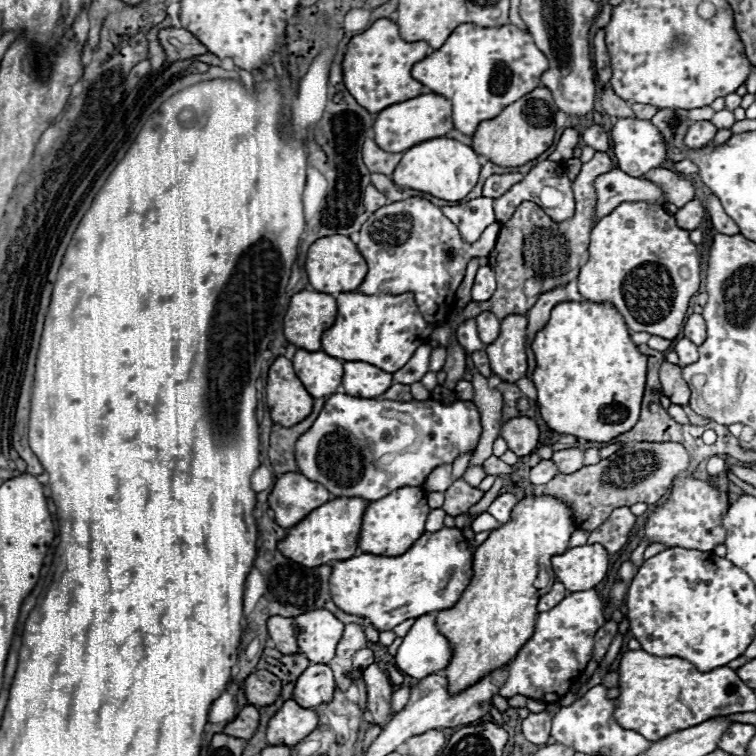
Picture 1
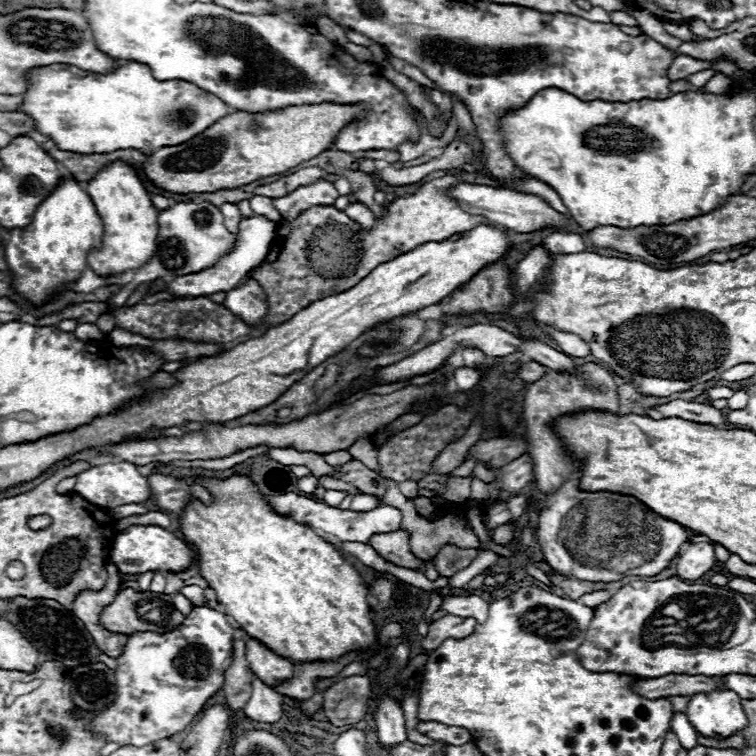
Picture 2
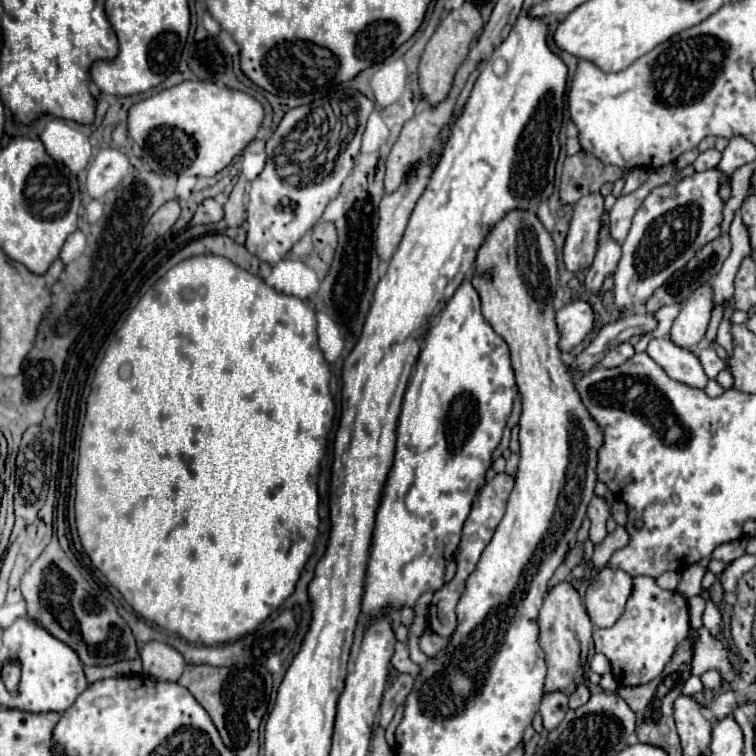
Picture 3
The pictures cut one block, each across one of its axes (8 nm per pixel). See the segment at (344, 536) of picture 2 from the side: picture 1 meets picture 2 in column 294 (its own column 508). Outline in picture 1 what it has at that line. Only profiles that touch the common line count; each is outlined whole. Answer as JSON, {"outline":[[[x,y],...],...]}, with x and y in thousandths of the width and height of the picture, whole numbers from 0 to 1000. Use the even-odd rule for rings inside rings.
{"outline":[[[661,653],[651,667],[648,672],[643,675],[646,680],[651,680],[661,693],[669,693],[675,688],[675,680],[677,680],[677,672],[683,669],[683,656],[680,653]]]}

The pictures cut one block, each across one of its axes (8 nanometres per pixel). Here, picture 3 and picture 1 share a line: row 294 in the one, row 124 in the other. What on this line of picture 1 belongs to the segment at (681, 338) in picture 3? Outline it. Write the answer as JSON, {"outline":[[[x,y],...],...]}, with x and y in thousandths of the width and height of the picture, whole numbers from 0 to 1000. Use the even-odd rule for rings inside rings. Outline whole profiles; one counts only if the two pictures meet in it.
{"outline":[[[926,159],[926,161],[918,161],[913,164],[913,172],[907,175],[907,183],[905,183],[905,190],[910,196],[929,196],[929,193],[937,193],[944,183],[944,177],[950,175],[950,169],[937,161],[937,159]]]}

